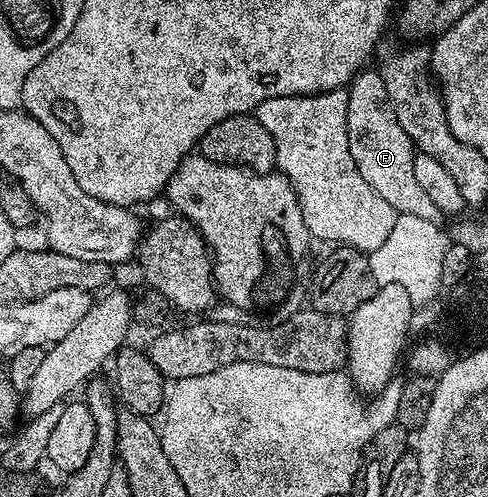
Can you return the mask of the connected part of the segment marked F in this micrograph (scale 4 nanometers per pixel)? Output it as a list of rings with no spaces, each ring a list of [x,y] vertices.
[[[369,66],[358,72],[357,77],[347,85],[347,142],[351,146],[351,158],[355,158],[355,166],[359,166],[359,174],[363,174],[363,182],[383,198],[402,216],[415,214],[415,218],[427,218],[427,222],[438,222],[443,213],[431,202],[430,195],[419,186],[415,178],[415,149],[411,138],[407,138],[407,130],[399,126],[399,118],[395,118],[395,110],[387,98],[385,77],[376,67]]]

